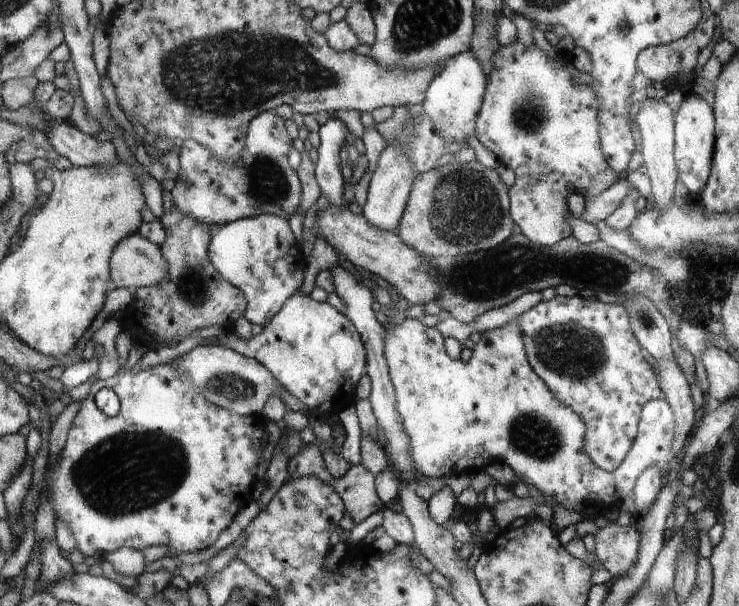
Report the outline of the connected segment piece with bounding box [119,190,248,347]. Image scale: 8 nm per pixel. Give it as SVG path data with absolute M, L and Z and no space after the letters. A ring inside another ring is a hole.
M167 190L162 192L162 206L163 214L159 219L166 237L160 248L163 248L163 255L167 256L170 270L167 278L158 286L136 289L131 302L119 316L121 330L129 333L133 344L150 345L159 342L167 347L195 333L230 332L236 320L246 314L248 304L244 294L224 280L208 258L212 226L182 214L174 206Z

